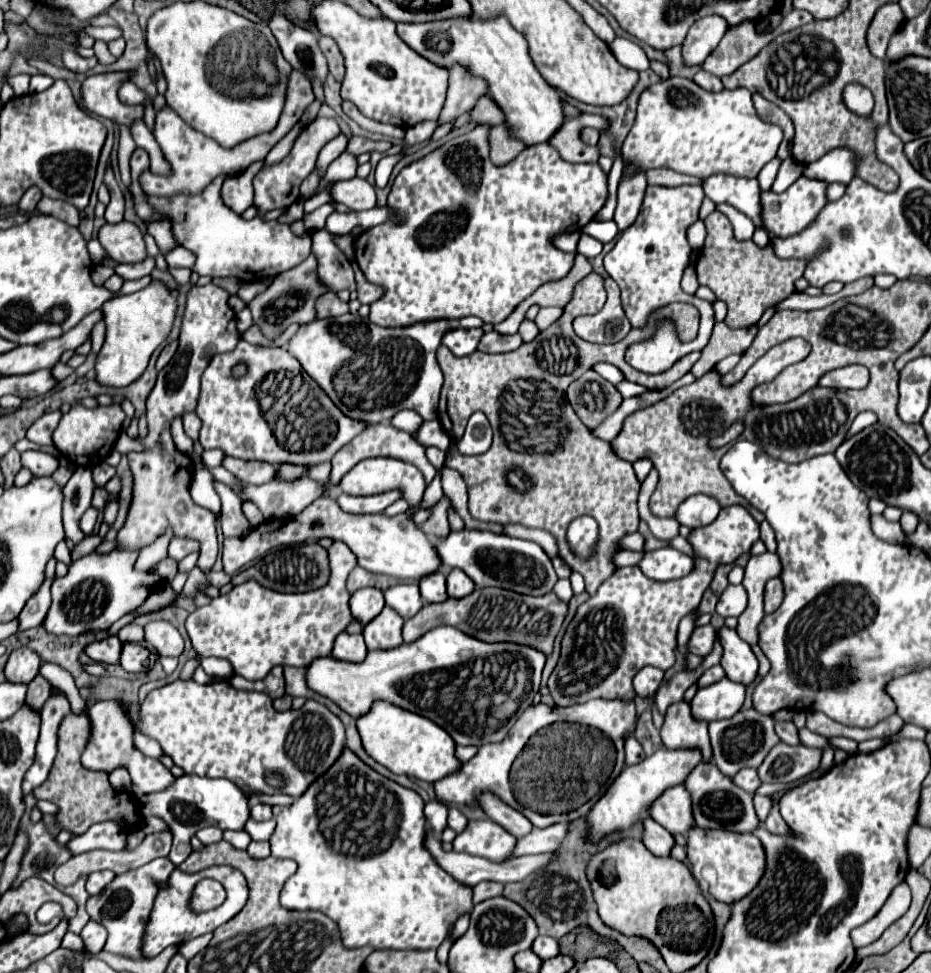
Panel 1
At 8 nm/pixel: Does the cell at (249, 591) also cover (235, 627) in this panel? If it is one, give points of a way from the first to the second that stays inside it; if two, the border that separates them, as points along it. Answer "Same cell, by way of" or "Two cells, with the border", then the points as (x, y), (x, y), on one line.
Same cell, by way of (252, 609)

